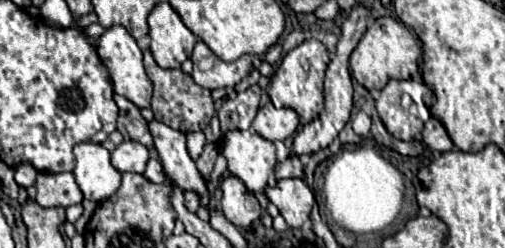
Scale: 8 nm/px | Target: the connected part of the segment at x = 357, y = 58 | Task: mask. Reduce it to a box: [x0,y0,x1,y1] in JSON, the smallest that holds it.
[351,17,421,91]

